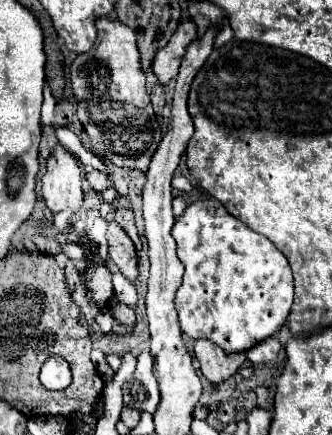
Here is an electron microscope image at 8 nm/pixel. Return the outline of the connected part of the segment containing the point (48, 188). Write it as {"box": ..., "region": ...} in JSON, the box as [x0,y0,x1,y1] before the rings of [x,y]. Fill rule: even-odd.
{"box":[42,145,82,213],"region":[[[62,145],[52,149],[48,169],[42,177],[42,197],[52,213],[82,207],[82,181],[76,157]]]}

